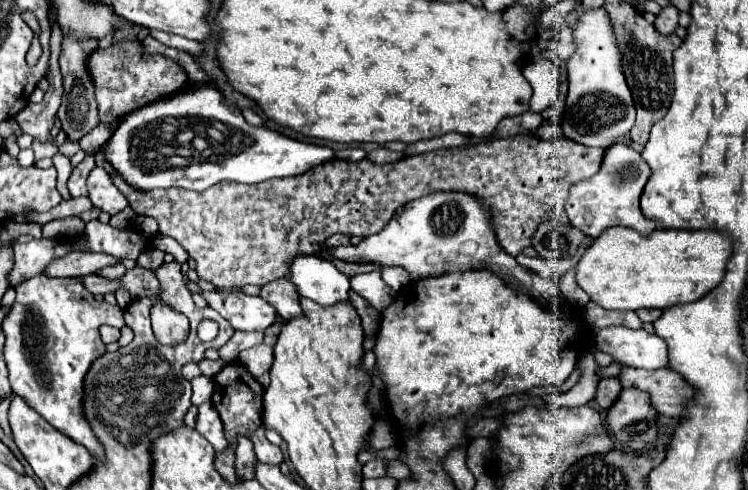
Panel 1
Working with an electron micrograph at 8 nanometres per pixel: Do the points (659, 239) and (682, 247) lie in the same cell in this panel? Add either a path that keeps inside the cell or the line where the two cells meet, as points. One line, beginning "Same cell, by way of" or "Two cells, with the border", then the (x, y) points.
Same cell, by way of (671, 239)

